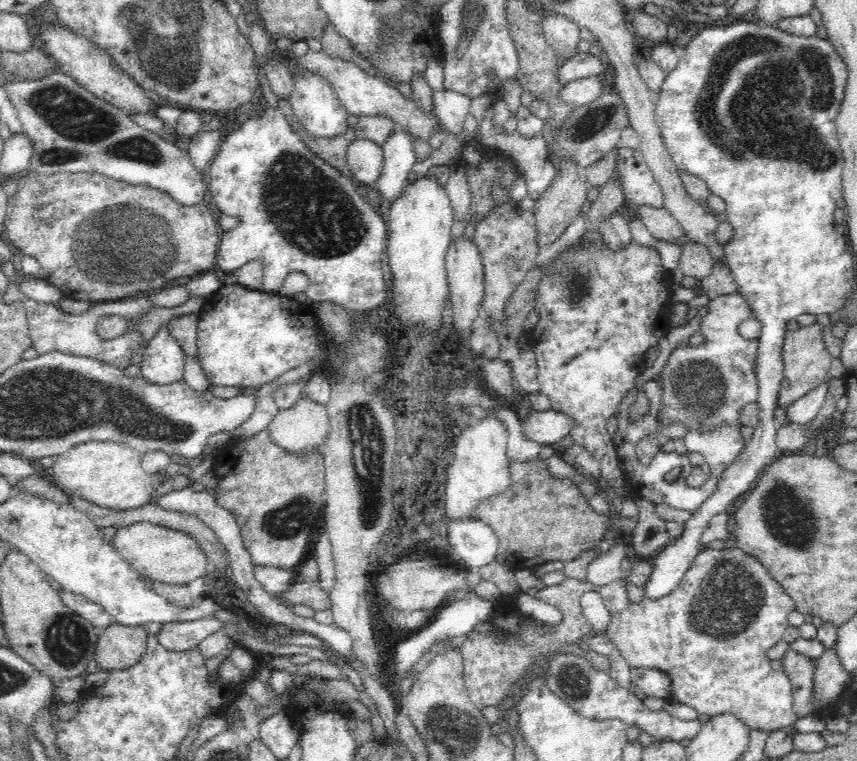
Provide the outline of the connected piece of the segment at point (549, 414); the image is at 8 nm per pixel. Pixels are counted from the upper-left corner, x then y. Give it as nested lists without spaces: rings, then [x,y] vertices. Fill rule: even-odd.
[[[554,409],[538,412],[532,410],[527,416],[527,421],[522,422],[522,431],[524,435],[534,442],[543,445],[552,445],[559,442],[564,436],[569,435],[571,427],[571,418],[567,418],[565,414],[556,412]]]

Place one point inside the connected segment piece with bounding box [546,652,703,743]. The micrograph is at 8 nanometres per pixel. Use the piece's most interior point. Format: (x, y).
(591, 692)

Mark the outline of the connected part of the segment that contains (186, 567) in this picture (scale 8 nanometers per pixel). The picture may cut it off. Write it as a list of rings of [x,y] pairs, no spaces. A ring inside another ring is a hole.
[[[137,522],[116,528],[110,544],[138,574],[168,584],[188,584],[196,578],[204,578],[208,574],[206,553],[198,546],[198,542],[185,532],[172,530],[150,522]]]

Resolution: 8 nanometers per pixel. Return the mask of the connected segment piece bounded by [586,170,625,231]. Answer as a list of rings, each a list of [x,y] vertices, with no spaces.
[[[615,170],[613,176],[600,188],[598,199],[592,203],[590,212],[587,213],[586,229],[598,230],[597,222],[610,216],[614,210],[621,210],[624,202],[624,193],[622,193],[622,179]]]

